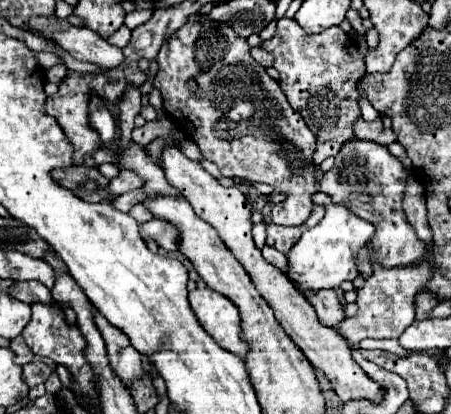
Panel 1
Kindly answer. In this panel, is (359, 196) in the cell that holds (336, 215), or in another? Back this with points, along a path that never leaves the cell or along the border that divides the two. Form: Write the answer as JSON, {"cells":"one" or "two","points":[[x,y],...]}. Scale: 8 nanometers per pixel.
{"cells":"two","points":[[332,203],[345,205],[353,214],[358,215],[365,222],[374,223],[375,225],[374,237],[358,253],[356,267],[358,267],[360,275]]}

